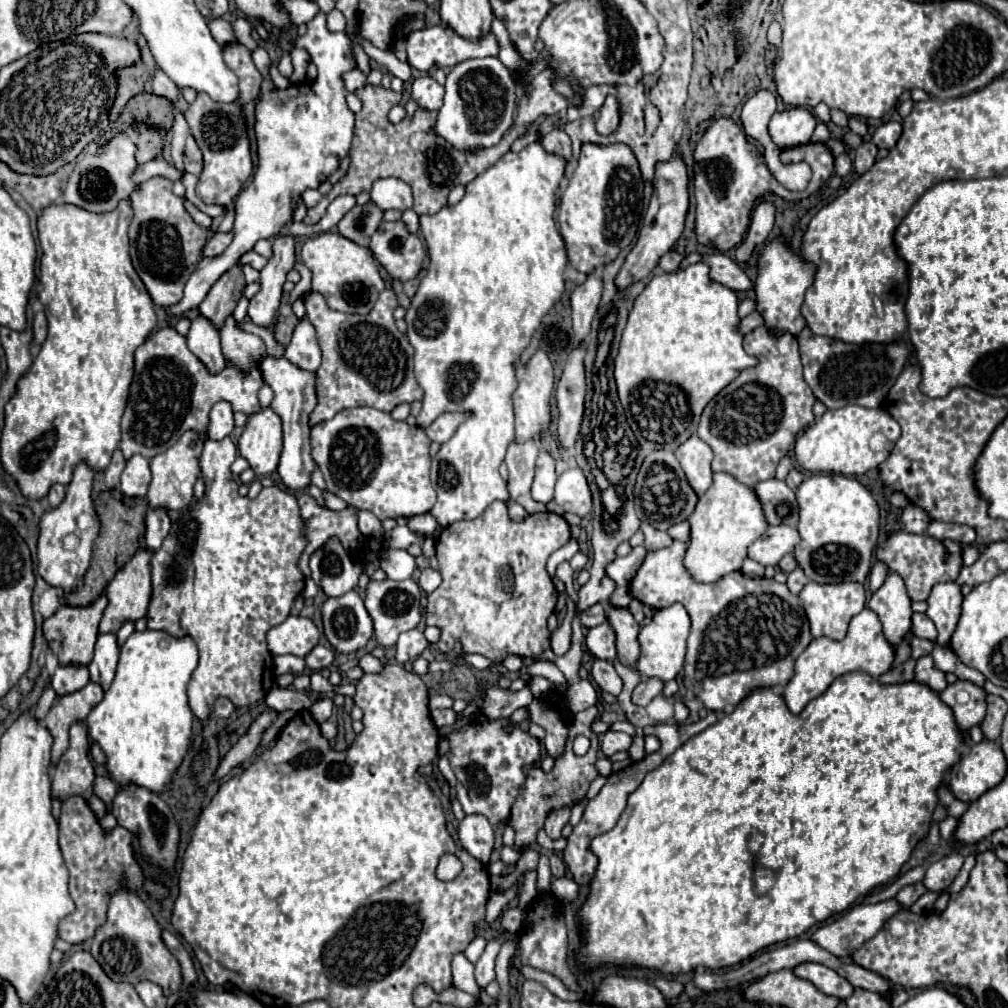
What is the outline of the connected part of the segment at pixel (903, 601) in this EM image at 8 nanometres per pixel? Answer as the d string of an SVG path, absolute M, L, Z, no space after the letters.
M888 575L884 585L870 597L868 607L878 615L884 627L884 637L894 647L892 667L902 665L910 659L912 631L912 601L900 575Z

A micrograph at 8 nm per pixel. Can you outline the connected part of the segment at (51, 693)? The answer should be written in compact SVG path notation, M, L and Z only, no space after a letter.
M48 683L48 687L44 689L44 693L42 693L42 697L40 697L38 705L36 705L36 719L44 719L46 717L46 713L50 711L50 707L54 703L54 699L56 699L56 691Z

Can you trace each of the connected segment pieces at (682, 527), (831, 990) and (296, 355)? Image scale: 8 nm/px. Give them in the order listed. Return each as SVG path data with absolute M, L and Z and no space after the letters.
M688 521L678 523L678 525L672 525L672 527L668 529L668 535L670 535L672 539L678 539L678 541L688 541Z
M802 963L794 969L794 973L802 979L812 981L826 995L846 999L854 991L854 987L852 987L852 983L848 983L848 979L840 977L834 969L830 969L826 965L820 965L820 963Z
M304 317L296 329L294 329L294 335L292 335L292 341L290 345L286 347L286 359L290 363L294 363L296 367L300 369L306 369L310 373L318 371L320 367L320 347L316 343L316 333L314 333L314 327L308 323L308 319Z

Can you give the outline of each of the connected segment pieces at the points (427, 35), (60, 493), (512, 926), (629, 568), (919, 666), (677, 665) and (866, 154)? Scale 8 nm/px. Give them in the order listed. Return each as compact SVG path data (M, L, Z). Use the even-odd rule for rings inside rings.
M442 25L442 27L424 27L424 29L416 29L410 31L406 37L406 53L408 53L408 63L410 67L428 73L432 67L454 67L460 61L472 59L472 57L488 57L488 55L498 55L500 53L500 45L498 39L494 37L494 33L486 33L478 39L466 39L460 37L452 27Z
M60 483L52 485L50 491L48 491L48 495L46 495L48 501L50 501L50 507L56 507L64 499L64 493L66 493L66 487L64 485L60 485Z
M508 907L502 917L500 917L500 923L502 927L508 931L508 933L516 933L520 931L520 927L524 925L524 911L520 907Z
M634 547L630 555L618 557L608 565L608 575L616 581L618 587L628 587L630 585L628 579L632 579L636 575L640 563L644 561L644 555L646 555L644 547Z
M924 655L916 661L916 681L930 687L936 693L944 691L944 687L948 685L946 675L940 669L934 667L934 661L932 661L930 655Z
M680 603L666 607L666 609L658 609L656 615L652 617L652 621L648 625L644 625L638 635L638 641L640 641L640 657L636 663L638 673L642 677L656 677L664 683L672 681L678 675L678 671L682 669L688 633L690 633L690 617Z
M864 141L854 153L856 153L856 157L854 157L854 171L858 175L862 175L862 173L866 173L874 165L878 149L876 149L876 145L872 141Z

